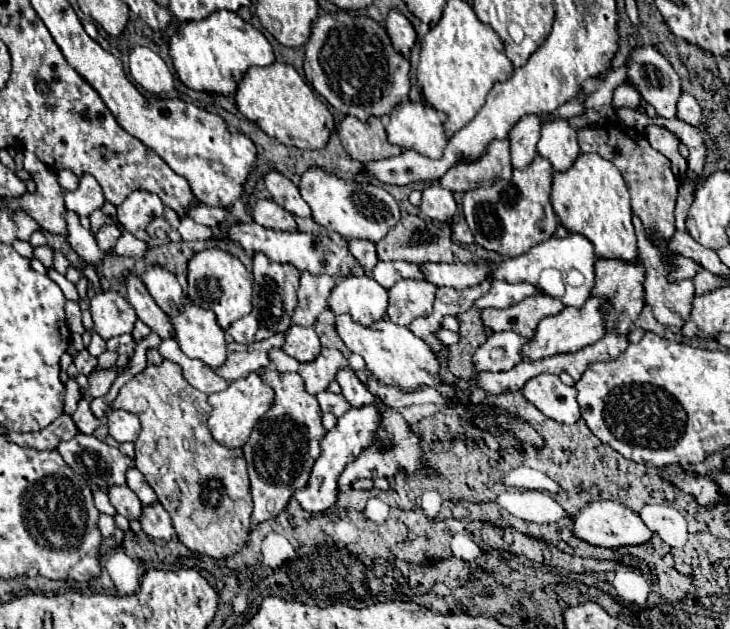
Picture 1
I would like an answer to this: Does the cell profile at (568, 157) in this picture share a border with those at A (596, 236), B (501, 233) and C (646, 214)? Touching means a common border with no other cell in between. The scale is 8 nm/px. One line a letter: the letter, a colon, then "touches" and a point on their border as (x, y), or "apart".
A: touches (569, 167)
B: touches (547, 160)
C: touches (577, 142)

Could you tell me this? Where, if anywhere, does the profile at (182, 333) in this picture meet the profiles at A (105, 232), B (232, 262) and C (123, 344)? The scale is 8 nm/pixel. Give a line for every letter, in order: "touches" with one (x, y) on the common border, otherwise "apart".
A: apart
B: touches (207, 309)
C: apart

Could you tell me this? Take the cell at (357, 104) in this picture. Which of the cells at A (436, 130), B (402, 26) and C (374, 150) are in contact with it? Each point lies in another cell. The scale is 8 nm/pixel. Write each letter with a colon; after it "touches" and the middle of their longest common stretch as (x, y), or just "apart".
A: touches (396, 106)
B: touches (392, 42)
C: touches (362, 120)

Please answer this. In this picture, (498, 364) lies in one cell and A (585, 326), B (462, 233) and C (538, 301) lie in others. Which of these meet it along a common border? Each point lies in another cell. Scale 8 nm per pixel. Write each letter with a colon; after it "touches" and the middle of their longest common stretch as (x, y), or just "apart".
A: touches (521, 349)
B: apart
C: touches (513, 332)

